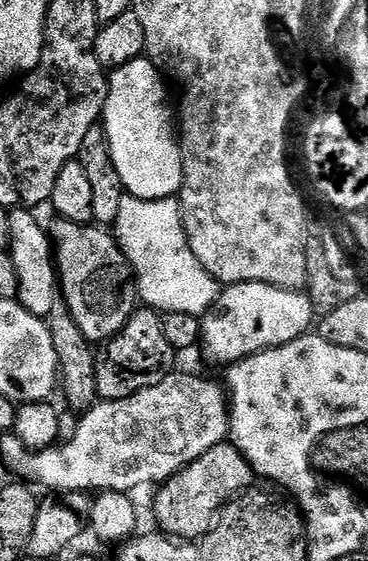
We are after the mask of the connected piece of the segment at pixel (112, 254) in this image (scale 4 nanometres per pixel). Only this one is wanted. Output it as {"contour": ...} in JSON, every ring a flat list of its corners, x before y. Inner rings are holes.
{"contour":[[62,218,55,222,50,227,50,240,54,248,59,294,88,341,92,345,103,345,126,326,138,306,132,264,103,226,71,223]]}

